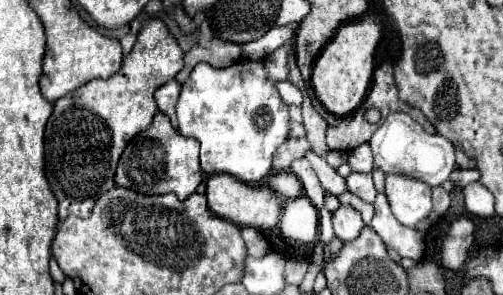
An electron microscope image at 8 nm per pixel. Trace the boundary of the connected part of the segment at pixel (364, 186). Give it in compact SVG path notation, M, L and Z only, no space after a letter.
M352 173L348 179L348 189L358 195L362 201L366 203L374 203L374 197L376 197L376 189L374 189L374 183L372 183L372 173Z

